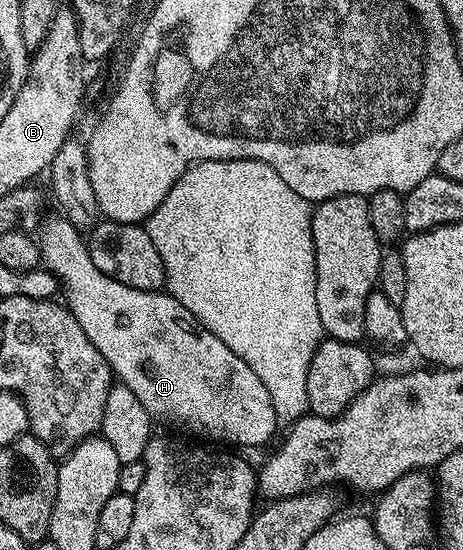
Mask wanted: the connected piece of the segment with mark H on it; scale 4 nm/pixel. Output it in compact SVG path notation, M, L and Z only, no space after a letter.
M54 214L49 220L50 217L45 221L40 235L42 264L58 280L61 295L66 295L65 307L69 308L76 322L80 322L80 330L84 330L88 342L104 354L106 365L115 377L118 375L120 383L136 394L144 410L148 410L151 421L158 423L159 420L162 424L183 428L199 436L202 439L199 441L215 440L218 443L215 445L233 446L238 450L258 448L273 438L274 431L280 428L280 421L272 406L272 398L264 382L256 378L252 366L248 366L244 358L236 358L236 354L232 354L232 350L228 350L228 346L224 346L212 330L208 330L191 312L184 310L184 306L180 306L180 302L176 302L169 292L148 292L145 287L117 280L109 271L99 268L90 255L83 233L78 232L65 216Z

